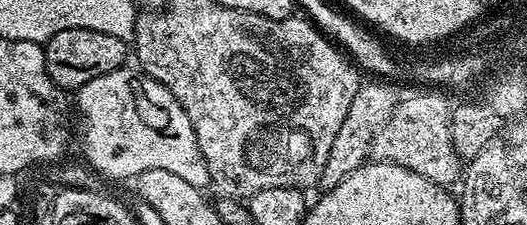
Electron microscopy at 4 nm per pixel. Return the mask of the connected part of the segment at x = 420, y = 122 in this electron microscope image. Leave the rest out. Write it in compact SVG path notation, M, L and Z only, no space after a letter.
M427 92L431 93L417 93L406 101L396 102L393 114L379 135L375 135L369 155L373 161L407 167L407 171L415 171L415 175L423 175L423 179L431 179L431 183L453 187L462 180L463 162L451 143L451 101L441 94L444 92Z

